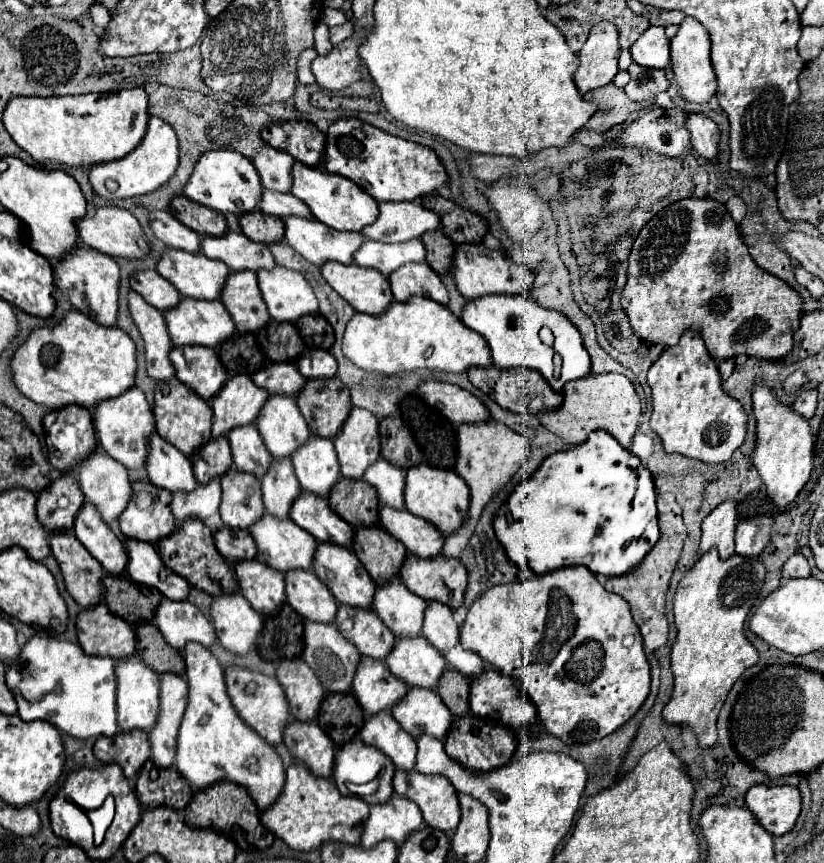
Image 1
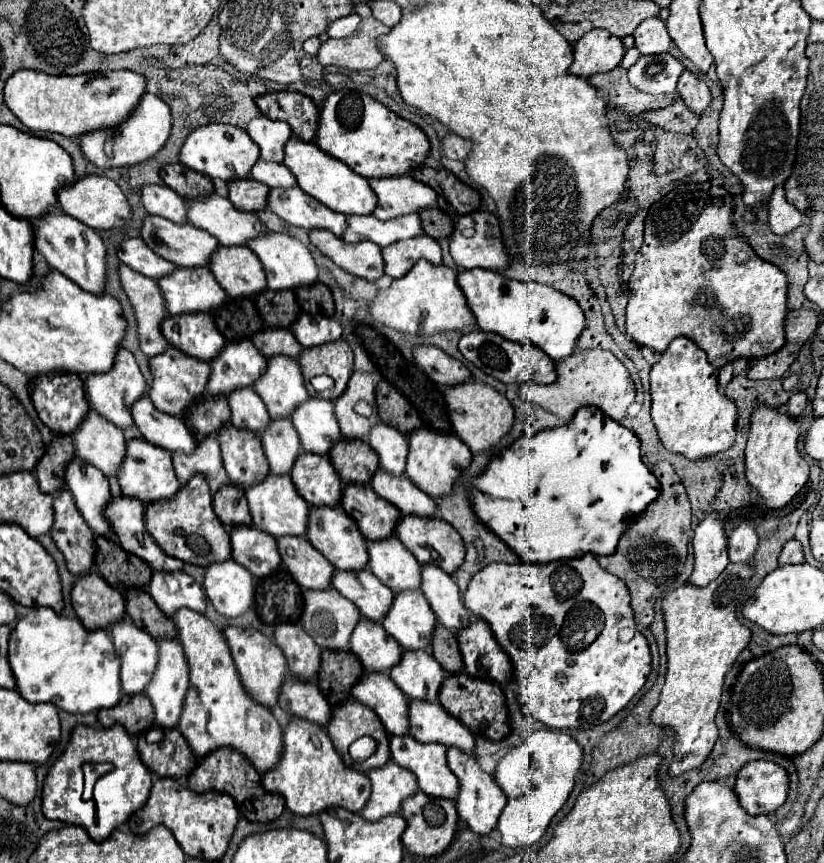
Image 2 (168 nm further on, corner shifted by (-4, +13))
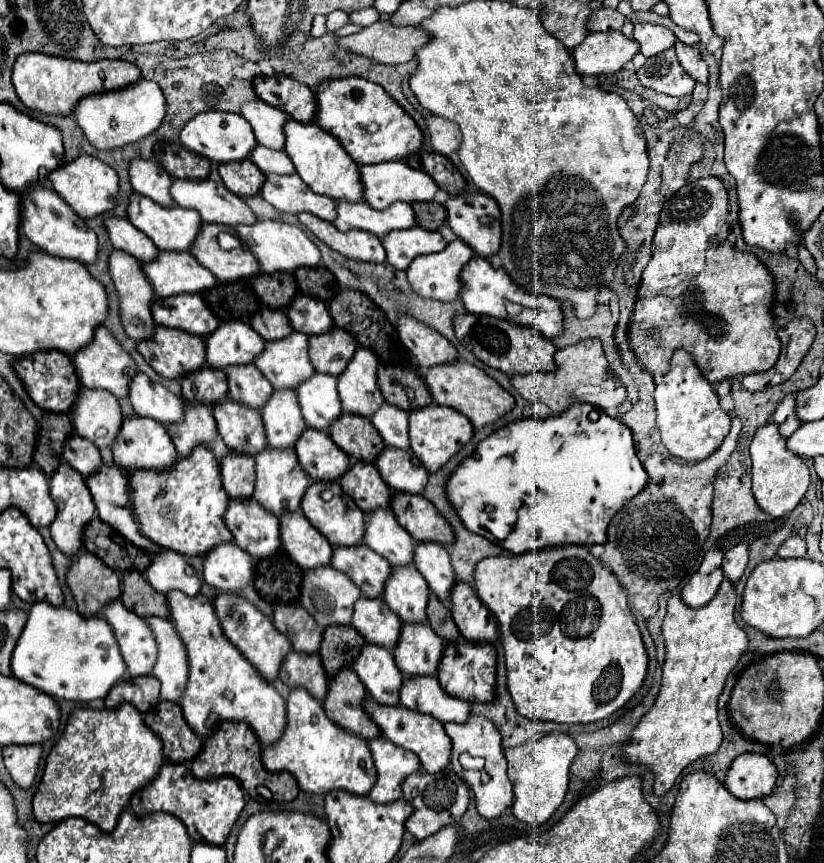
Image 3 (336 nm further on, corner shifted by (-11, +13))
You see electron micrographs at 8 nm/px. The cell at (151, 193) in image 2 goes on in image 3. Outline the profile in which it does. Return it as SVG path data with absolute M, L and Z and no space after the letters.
M134 158L130 162L130 184L136 192L152 198L154 202L162 206L172 206L172 196L170 196L170 184L172 176L154 160L146 162L144 158Z

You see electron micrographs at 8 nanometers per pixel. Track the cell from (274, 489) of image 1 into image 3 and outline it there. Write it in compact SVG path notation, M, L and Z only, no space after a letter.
M274 390L260 412L272 448L294 446L306 428L294 390Z

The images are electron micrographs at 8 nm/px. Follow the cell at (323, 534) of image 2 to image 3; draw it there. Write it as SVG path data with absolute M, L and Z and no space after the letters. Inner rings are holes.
M312 482L308 488L306 488L306 494L302 498L302 512L304 516L328 538L328 542L332 546L356 546L362 542L364 538L364 512L356 506L356 502L342 492L340 484L338 482ZM330 484L330 486L326 486ZM324 488L332 488L334 492L334 498L330 502L324 502L320 498L320 490Z

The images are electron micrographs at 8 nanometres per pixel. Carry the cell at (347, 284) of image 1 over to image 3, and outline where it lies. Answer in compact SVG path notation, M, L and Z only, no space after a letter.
M298 214L298 220L316 234L324 244L328 244L332 250L354 258L354 260L366 260L366 262L384 262L384 246L378 236L364 232L364 230L348 230L340 232L330 222L312 216L312 214Z

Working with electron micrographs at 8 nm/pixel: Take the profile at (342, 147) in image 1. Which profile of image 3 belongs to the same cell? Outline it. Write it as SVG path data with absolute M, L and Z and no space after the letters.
M360 76L328 78L316 88L316 124L334 134L358 166L406 158L420 150L422 132L390 94Z

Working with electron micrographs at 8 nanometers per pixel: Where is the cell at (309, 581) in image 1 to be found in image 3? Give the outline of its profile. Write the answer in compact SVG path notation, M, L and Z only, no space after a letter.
M298 510L298 514L282 514L280 518L282 546L290 558L304 570L328 566L334 548Z

